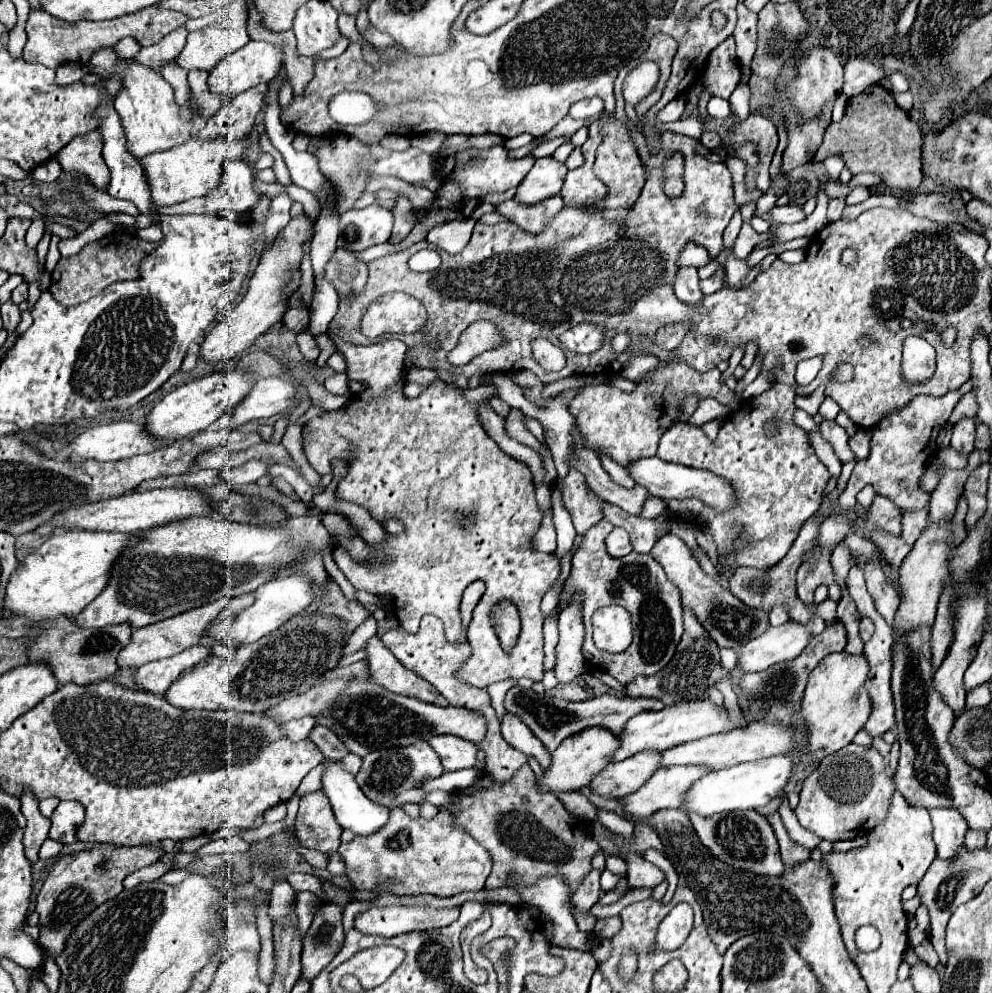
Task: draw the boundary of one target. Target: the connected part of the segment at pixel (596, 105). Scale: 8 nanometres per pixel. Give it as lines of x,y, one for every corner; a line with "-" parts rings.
586,98
586,100
580,100
576,102
572,108
570,108
570,116
572,118
594,118
594,116
600,116
604,112
604,102
600,98

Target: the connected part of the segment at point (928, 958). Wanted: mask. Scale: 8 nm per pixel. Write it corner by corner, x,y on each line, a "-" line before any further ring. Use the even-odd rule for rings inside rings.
924,940
920,946
916,946
914,952
916,952
926,964
930,964
932,968
936,968
936,964
938,964
938,954
934,952
934,946
930,946
928,940

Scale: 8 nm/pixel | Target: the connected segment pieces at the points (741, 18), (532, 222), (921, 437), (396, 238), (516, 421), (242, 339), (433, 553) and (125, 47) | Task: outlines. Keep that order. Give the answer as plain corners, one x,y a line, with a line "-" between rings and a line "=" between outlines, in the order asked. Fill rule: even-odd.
742,2
738,4
738,26
734,30
736,38
736,54
744,66
750,66
754,50
756,50
756,14
750,12
=
560,194
550,200
546,198
546,202
536,202
534,206
522,206
520,202
514,200
498,204
498,212
502,216
510,218
512,222
516,222
528,232
534,232
534,228
544,228
552,220
552,216
560,212
560,208
564,208
=
966,382
962,388
948,392
946,396
934,398
934,396
916,396
906,408
902,408
898,414
888,414
882,418
880,424
872,428
872,452
868,460
862,460
856,464
846,490
838,498
839,511
852,510
856,502
856,494
872,484
876,494
882,494
890,498
898,508
902,510
902,534
900,538
914,546
922,530
928,526
928,512
930,512
930,492
920,488
920,478
926,472
926,462
937,452
937,437
940,426
948,420
952,414
956,402
972,390
972,382
=
400,196
398,204
394,208
394,232
392,232
392,236
390,236
388,242
392,242
392,244
402,242
410,234
410,230
414,228
414,224
408,220
408,210
412,210
410,200
404,198
404,196
=
512,408
508,416
505,418
506,433
509,437
515,439
519,443
533,448
539,456
542,457
546,449
524,426
522,420
523,417
524,414
520,410
=
298,216
292,218
290,224
280,232
276,238
274,246
262,254
260,264
250,278
250,288
244,296
244,300
234,308
230,316
226,316
222,322
218,322
202,340
200,344
200,358
206,364
218,364
218,362
228,362
240,354
244,354
254,340
264,334
272,324
282,320
282,314
286,312
286,300
288,296
282,292
282,286
286,284
288,276
292,270
300,268
302,260
302,246
312,238
312,220
308,216
=
390,338
372,346
354,346
344,340
334,340
334,344
346,358
348,378
362,382
366,388
362,394
354,396
346,408
326,412
324,416
306,422
304,452
320,476
332,472
330,460
346,460
348,474
338,482
336,496
344,502
364,506
378,524
390,518
398,518
404,524
404,532
398,535
386,534
382,546
368,544
370,552
364,560
352,558
342,546
338,546
338,550
332,550
334,562
356,590
394,598
394,612
404,630
418,630
420,618
424,614
433,614
442,620
444,634
450,642
464,640
460,614
464,590
472,580
484,580
486,592
475,607
472,622
468,626
472,656
458,672
458,678
478,688
506,678
542,680
544,616
540,612
540,600
558,578
560,564
554,554
542,554
530,546
532,536
540,528
542,512
534,498
534,482
528,466
504,454
498,444
484,432
478,420
478,404
468,402
458,390
444,384
442,380
436,380
418,398
406,398
402,392
404,344
400,340
-
502,598
512,600
518,606
522,618
522,632
510,652
502,650
488,618
490,608
=
124,38
124,40
120,40
120,42
114,46
114,52
116,52
118,60
132,58
138,50
140,50
140,46
138,46
138,42
134,42
134,38

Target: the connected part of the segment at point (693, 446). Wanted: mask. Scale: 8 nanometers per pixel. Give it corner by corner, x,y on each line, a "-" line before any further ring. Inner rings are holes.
776,384
768,392
748,398
732,412
714,442
701,439
701,428
687,423
672,426
660,438
656,456
664,462
684,464
690,468
710,470
734,486
736,504
734,510
718,514
698,498
688,500
664,500
666,508
684,520
696,520
702,528
714,536
720,562
724,566
752,566
768,570
776,566
800,532
800,526
820,508
822,490
830,478
830,472
814,454
806,430
792,422
796,392
792,386
-
776,420
776,430
768,432
766,424
-
734,528
746,532
742,538

